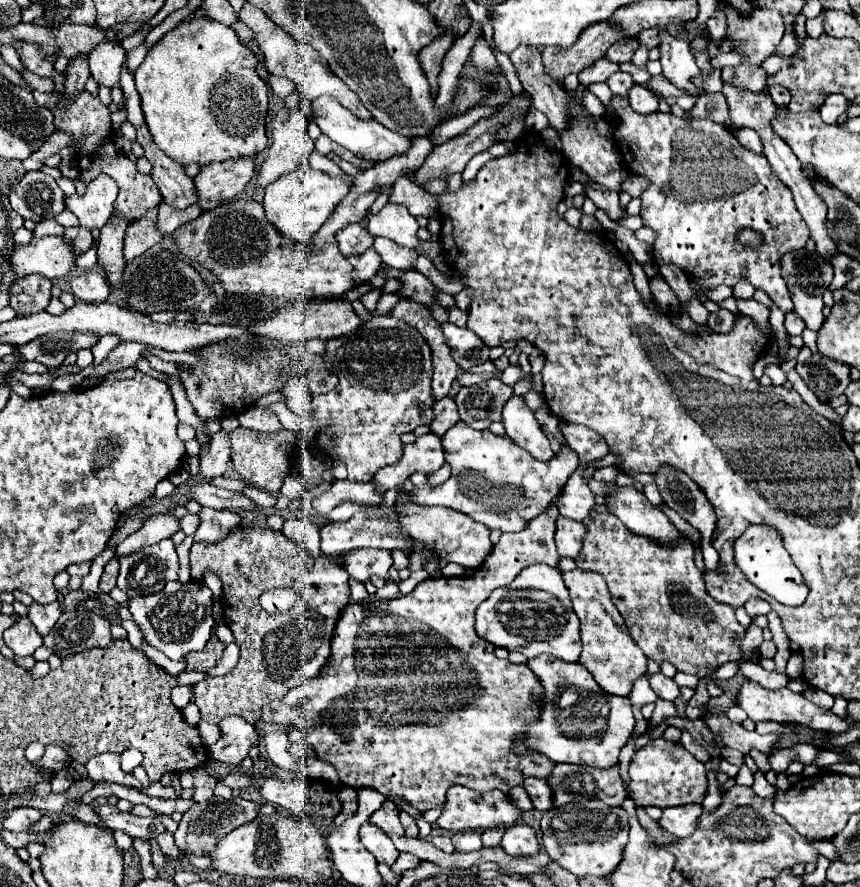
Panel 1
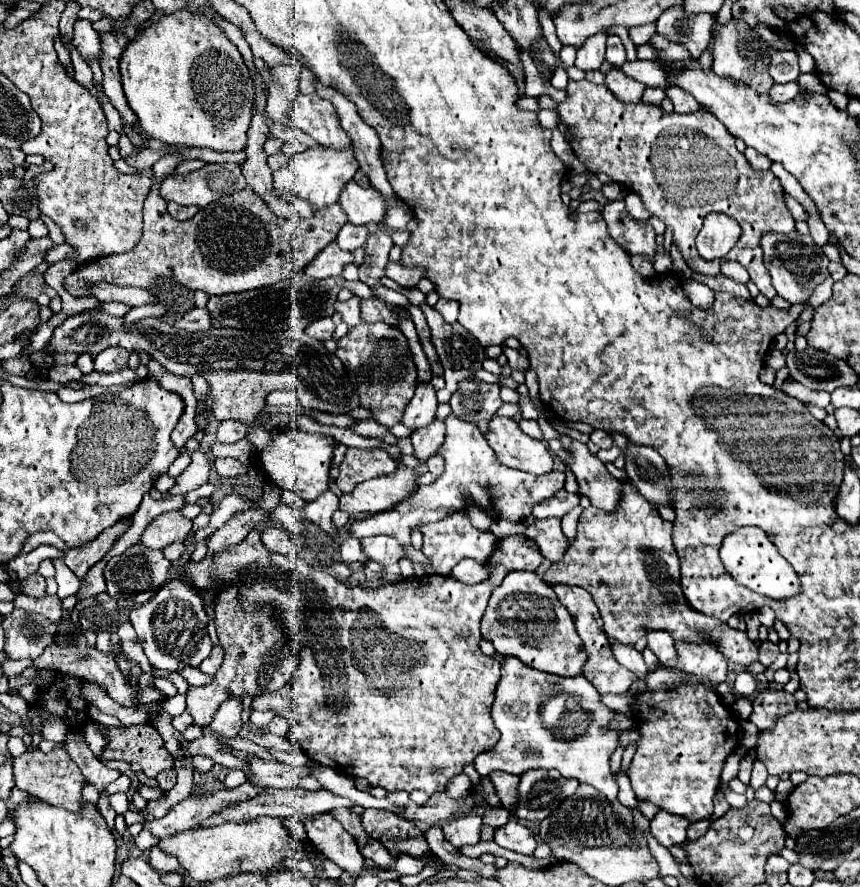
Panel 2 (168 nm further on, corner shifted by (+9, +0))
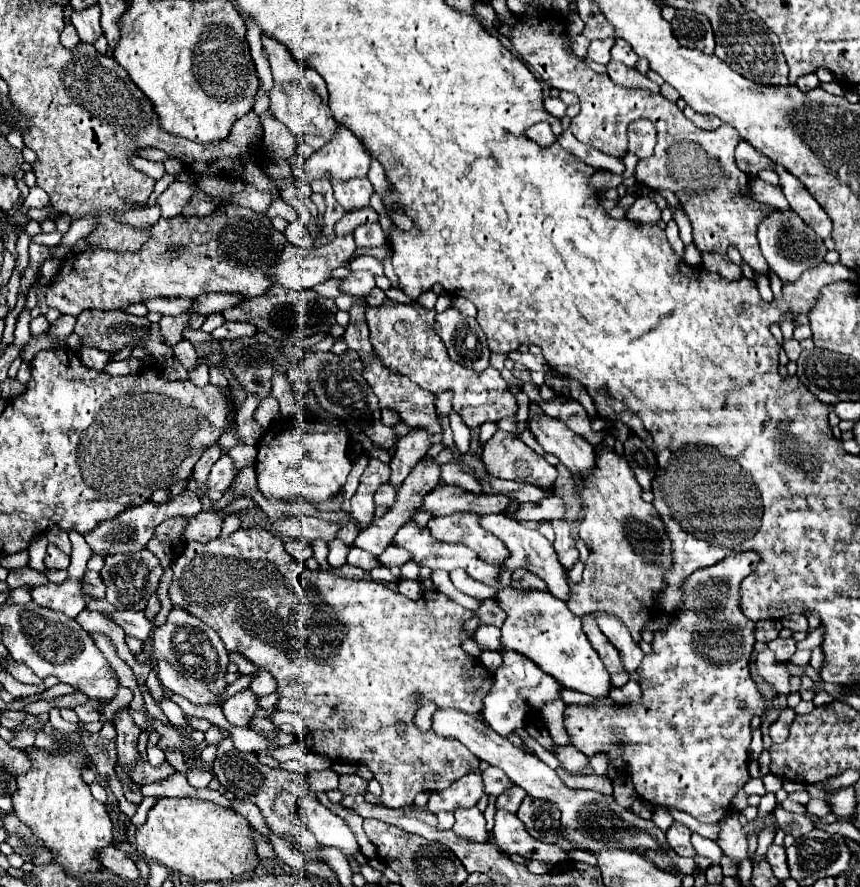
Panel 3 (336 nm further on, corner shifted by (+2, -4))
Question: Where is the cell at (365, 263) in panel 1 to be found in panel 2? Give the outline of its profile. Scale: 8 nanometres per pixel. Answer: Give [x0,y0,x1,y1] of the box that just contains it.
[307,243,353,279]

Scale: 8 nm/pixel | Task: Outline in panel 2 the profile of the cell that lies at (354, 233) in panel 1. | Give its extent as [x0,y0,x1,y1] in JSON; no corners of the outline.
[337,223,369,251]

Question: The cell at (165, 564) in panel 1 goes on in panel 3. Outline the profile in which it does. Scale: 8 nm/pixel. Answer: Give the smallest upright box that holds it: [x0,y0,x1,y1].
[100,549,162,611]

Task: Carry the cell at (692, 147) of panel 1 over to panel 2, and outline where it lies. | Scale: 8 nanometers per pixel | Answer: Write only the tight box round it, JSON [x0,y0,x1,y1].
[559,79,795,299]

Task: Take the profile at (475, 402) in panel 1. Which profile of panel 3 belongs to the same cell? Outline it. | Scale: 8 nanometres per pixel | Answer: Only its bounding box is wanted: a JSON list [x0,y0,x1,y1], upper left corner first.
[366,299,518,427]

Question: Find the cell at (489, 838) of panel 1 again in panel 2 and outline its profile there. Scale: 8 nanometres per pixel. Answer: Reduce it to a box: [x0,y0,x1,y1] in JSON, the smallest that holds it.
[483,809,509,829]

